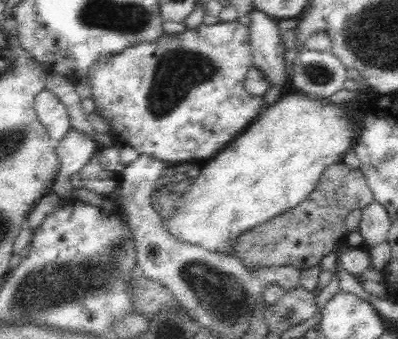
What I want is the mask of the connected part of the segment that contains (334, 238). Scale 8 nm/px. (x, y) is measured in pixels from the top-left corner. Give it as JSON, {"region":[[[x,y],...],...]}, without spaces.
{"region":[[[346,163],[329,164],[306,200],[283,214],[248,231],[235,246],[237,257],[248,271],[292,265],[300,270],[319,266],[322,258],[335,251],[347,234],[345,221],[349,210],[365,208],[373,202],[372,189],[361,170],[353,172]]]}

